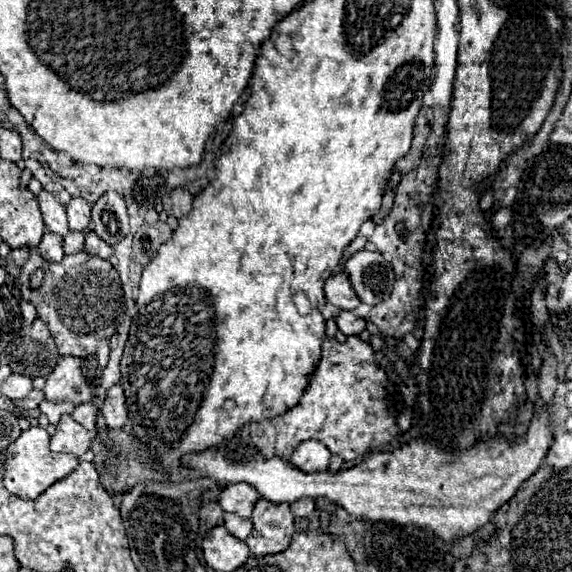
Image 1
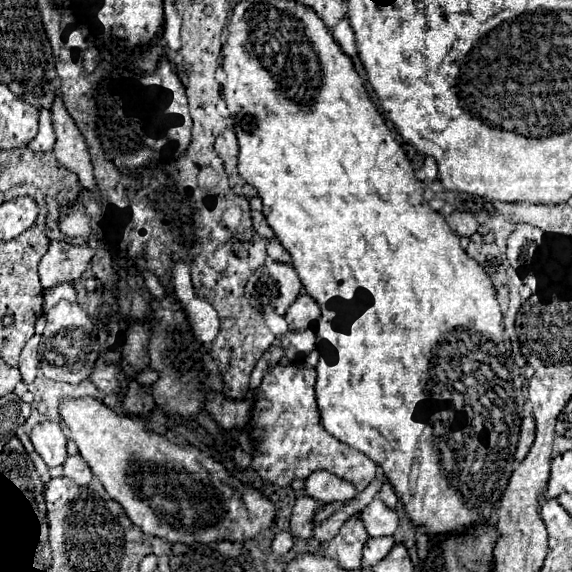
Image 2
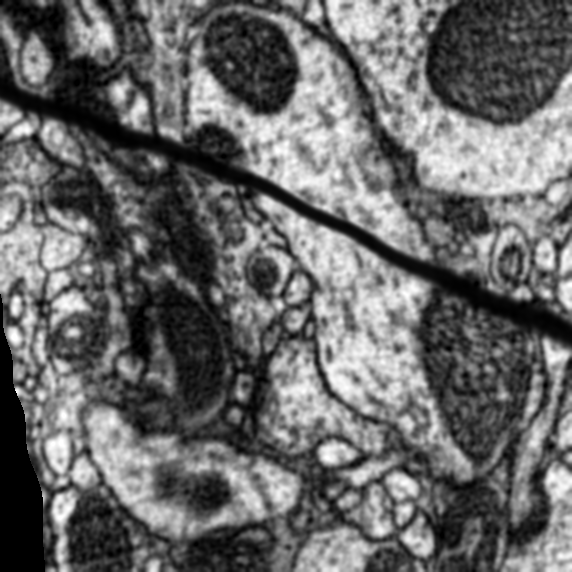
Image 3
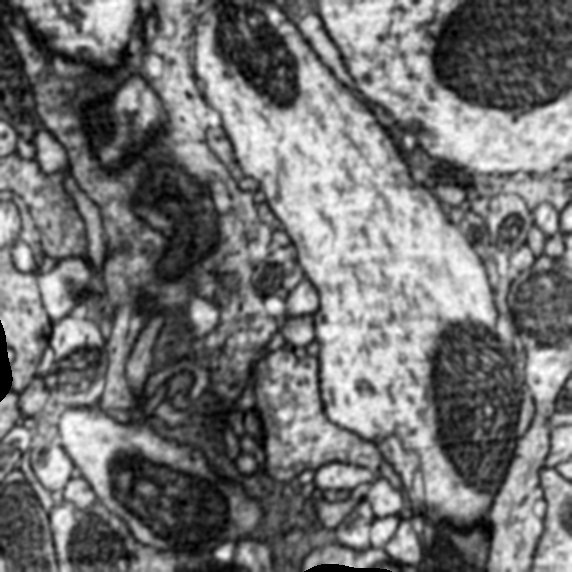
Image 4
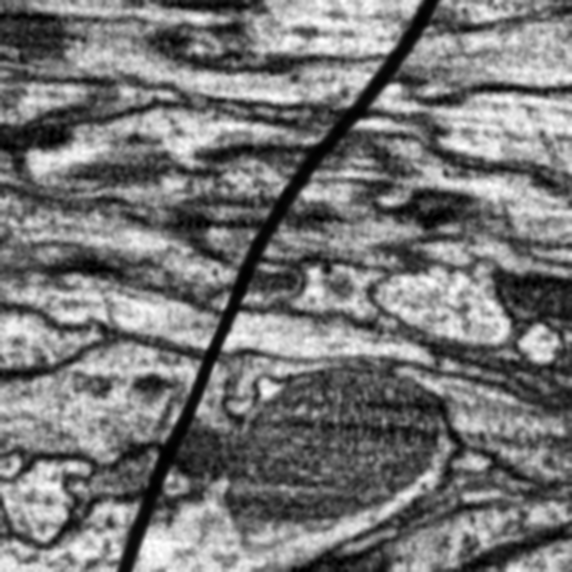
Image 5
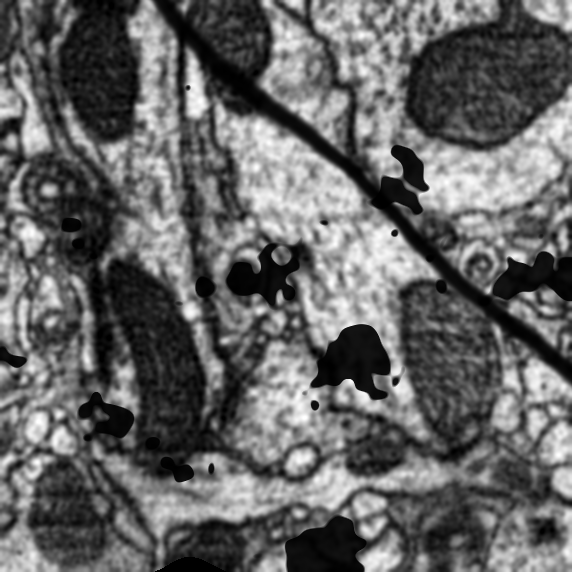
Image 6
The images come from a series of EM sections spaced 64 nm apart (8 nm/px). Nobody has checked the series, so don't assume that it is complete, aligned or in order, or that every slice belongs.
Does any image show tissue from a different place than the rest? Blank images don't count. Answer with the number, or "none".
5

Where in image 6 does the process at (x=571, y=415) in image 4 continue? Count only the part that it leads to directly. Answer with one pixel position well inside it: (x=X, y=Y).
(x=536, y=420)

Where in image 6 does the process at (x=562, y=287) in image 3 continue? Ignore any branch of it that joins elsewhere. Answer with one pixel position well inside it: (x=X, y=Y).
(x=548, y=295)

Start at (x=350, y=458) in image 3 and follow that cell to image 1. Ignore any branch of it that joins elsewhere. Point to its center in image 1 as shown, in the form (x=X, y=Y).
(x=311, y=457)

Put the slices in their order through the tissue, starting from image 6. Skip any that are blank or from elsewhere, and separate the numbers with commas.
6, 1, 3, 2, 4

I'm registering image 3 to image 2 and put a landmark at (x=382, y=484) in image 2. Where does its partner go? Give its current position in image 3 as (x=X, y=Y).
(x=395, y=451)

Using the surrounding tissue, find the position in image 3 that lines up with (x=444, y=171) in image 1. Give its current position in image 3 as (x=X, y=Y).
(x=186, y=183)

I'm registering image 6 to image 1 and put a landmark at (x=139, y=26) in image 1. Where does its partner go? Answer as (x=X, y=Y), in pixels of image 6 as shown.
(x=456, y=72)

